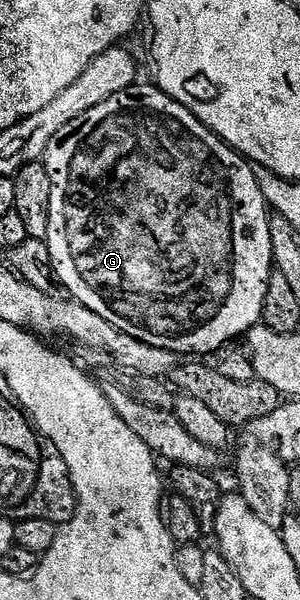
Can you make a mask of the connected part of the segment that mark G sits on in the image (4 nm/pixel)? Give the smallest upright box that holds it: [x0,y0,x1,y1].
[44,85,275,356]

